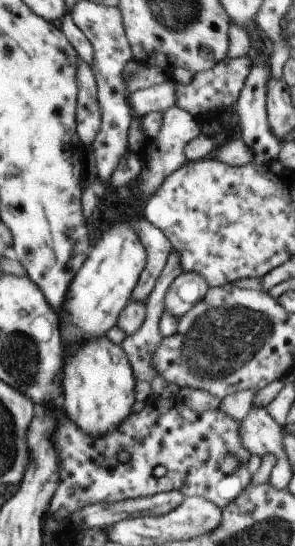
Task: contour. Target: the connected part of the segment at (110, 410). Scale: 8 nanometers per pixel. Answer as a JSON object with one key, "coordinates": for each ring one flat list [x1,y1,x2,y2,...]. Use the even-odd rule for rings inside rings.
{"coordinates":[[107,336,76,342,61,372,64,413,82,432,104,436,118,430,118,426,122,426,122,422,130,418,136,402,135,376,124,350,120,345,110,342]]}

